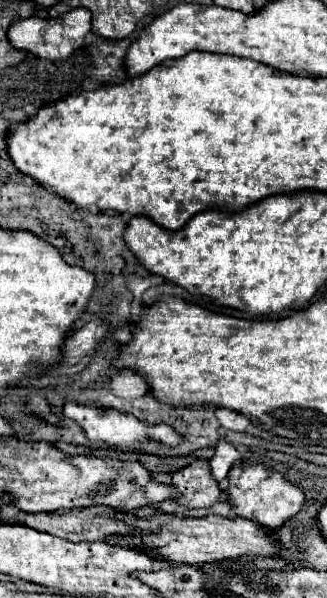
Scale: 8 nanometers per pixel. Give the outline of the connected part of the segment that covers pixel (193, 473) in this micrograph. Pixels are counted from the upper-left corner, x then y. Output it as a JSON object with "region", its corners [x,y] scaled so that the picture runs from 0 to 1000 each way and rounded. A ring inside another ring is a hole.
{"region":[[[624,768],[587,771],[575,781],[532,788],[532,791],[459,791],[459,801],[502,808],[502,811],[532,811],[538,821],[550,821],[538,834],[514,834],[514,838],[459,844],[520,861],[557,858],[563,848],[569,851],[642,848],[679,828],[667,818],[667,808],[642,798],[642,778]]]}

